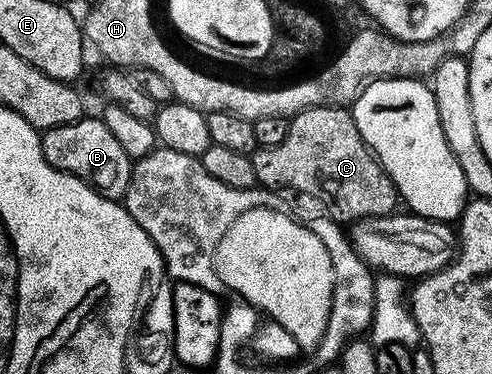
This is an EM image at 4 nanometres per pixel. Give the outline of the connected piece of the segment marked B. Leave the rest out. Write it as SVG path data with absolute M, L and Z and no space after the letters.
M83 115L79 121L64 123L60 127L41 130L44 159L52 167L73 177L79 177L109 201L121 202L128 191L132 162L124 155L124 147L108 131L108 127L97 116Z

